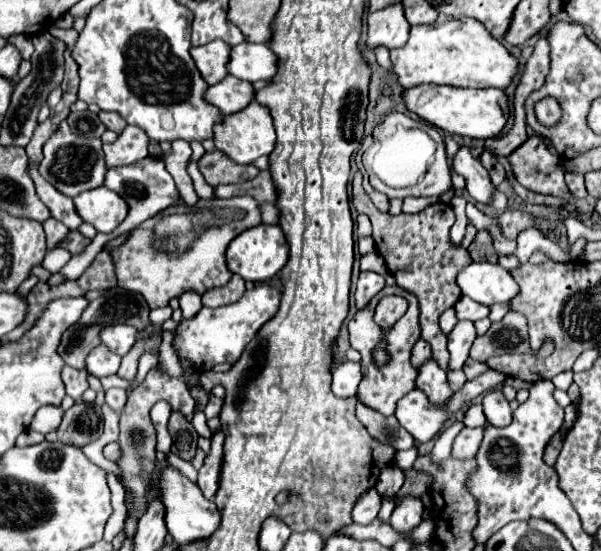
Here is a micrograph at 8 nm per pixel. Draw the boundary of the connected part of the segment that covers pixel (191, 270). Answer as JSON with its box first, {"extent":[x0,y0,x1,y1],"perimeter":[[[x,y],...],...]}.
{"extent":[107,196,261,310],"perimeter":[[[235,196],[229,200],[221,200],[221,198],[199,200],[197,208],[231,208],[231,210],[239,210],[239,218],[219,228],[209,228],[203,236],[199,236],[199,244],[191,244],[191,248],[183,254],[169,256],[153,248],[153,240],[155,240],[153,226],[157,222],[157,216],[151,220],[145,220],[139,228],[133,228],[129,232],[129,238],[121,246],[107,250],[111,252],[111,258],[115,264],[115,276],[119,280],[119,288],[125,288],[129,292],[139,292],[147,300],[147,306],[151,310],[169,306],[169,302],[173,298],[179,298],[183,292],[193,290],[197,294],[205,294],[207,290],[225,286],[227,280],[231,280],[231,272],[225,266],[225,250],[229,242],[243,230],[261,224],[259,204],[251,196]]]}

